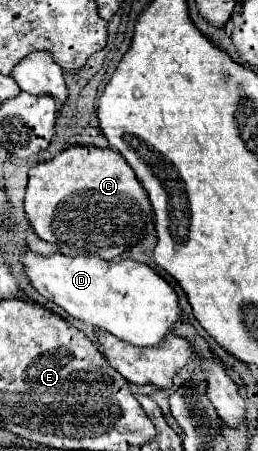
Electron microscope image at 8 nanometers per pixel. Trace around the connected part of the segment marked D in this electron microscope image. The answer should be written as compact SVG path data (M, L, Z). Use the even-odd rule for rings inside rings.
M27 250L23 264L31 286L47 300L61 306L69 316L95 328L107 330L133 346L159 346L175 330L181 316L179 296L151 266L137 260L107 262L101 258L69 258L55 254L41 258Z

